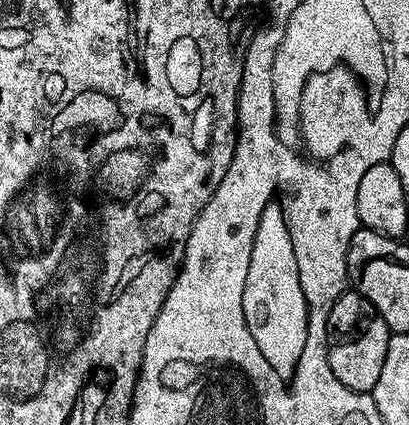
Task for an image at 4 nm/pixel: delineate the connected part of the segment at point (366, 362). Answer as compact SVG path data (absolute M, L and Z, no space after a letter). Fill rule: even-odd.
M346 290L334 304L329 318L327 331L328 358L331 370L335 378L343 387L351 388L357 393L372 393L375 384L386 359L387 344L390 342L392 331L387 328L386 321L379 316L377 309L371 303L354 290Z

